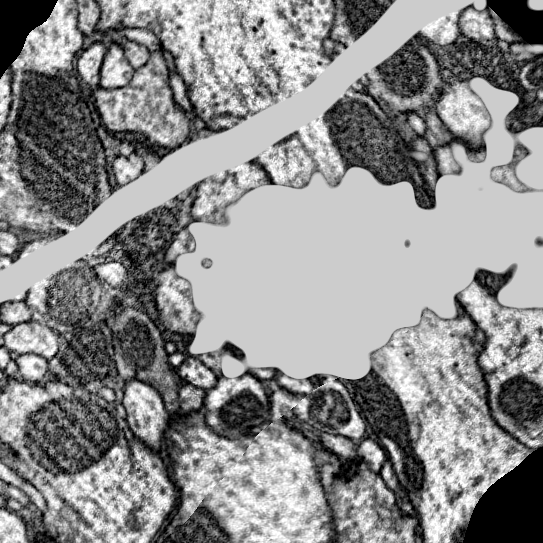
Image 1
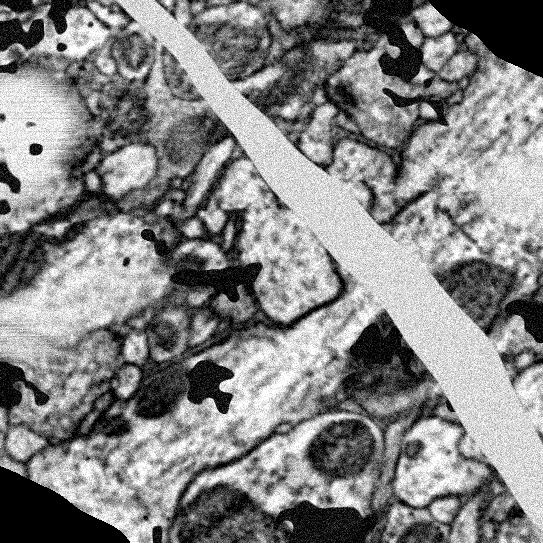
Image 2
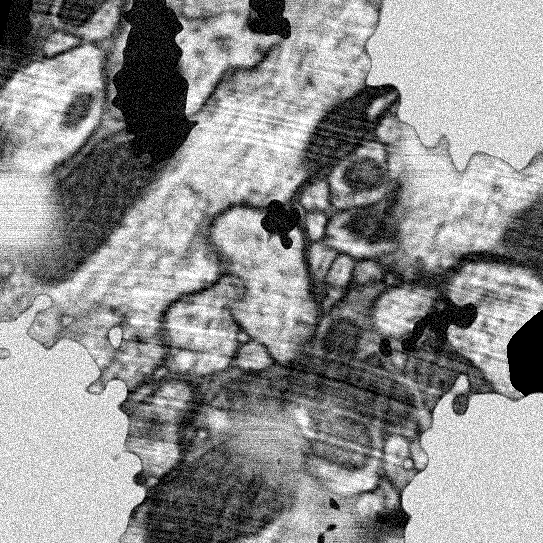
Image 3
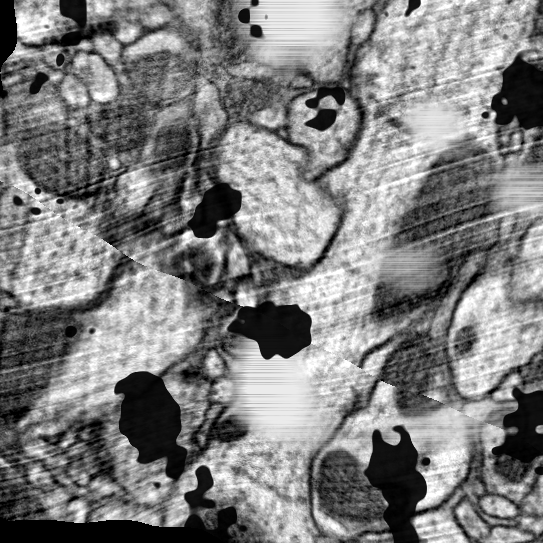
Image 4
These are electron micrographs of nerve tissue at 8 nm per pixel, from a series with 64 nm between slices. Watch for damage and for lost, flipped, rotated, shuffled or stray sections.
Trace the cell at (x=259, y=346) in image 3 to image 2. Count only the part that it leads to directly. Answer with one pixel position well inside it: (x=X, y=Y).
(x=315, y=144)

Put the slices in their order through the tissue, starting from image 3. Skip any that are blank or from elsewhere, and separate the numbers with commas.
3, 1, 4, 2

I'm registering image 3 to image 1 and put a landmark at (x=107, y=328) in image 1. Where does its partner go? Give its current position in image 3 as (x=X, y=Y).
(x=344, y=384)

